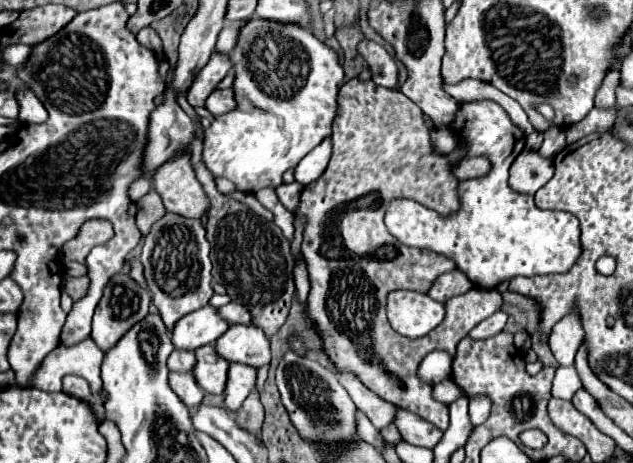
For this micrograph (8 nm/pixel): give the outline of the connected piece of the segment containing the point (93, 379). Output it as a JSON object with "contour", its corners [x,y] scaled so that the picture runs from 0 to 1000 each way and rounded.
{"contour":[[[144,728],[131,732],[128,741],[122,745],[112,745],[112,749],[103,749],[103,745],[93,745],[88,749],[62,790],[57,801],[51,834],[65,844],[96,844],[96,819],[106,810],[106,806],[122,806],[128,810],[131,819],[141,823],[141,836],[144,836],[144,857],[134,862],[134,870],[144,879],[147,896],[153,901],[153,909],[160,914],[166,901],[163,901],[163,866],[156,857],[156,844],[160,844],[160,814],[156,814],[156,797],[160,797],[160,784],[163,784],[163,758],[150,745],[150,737]]]}

